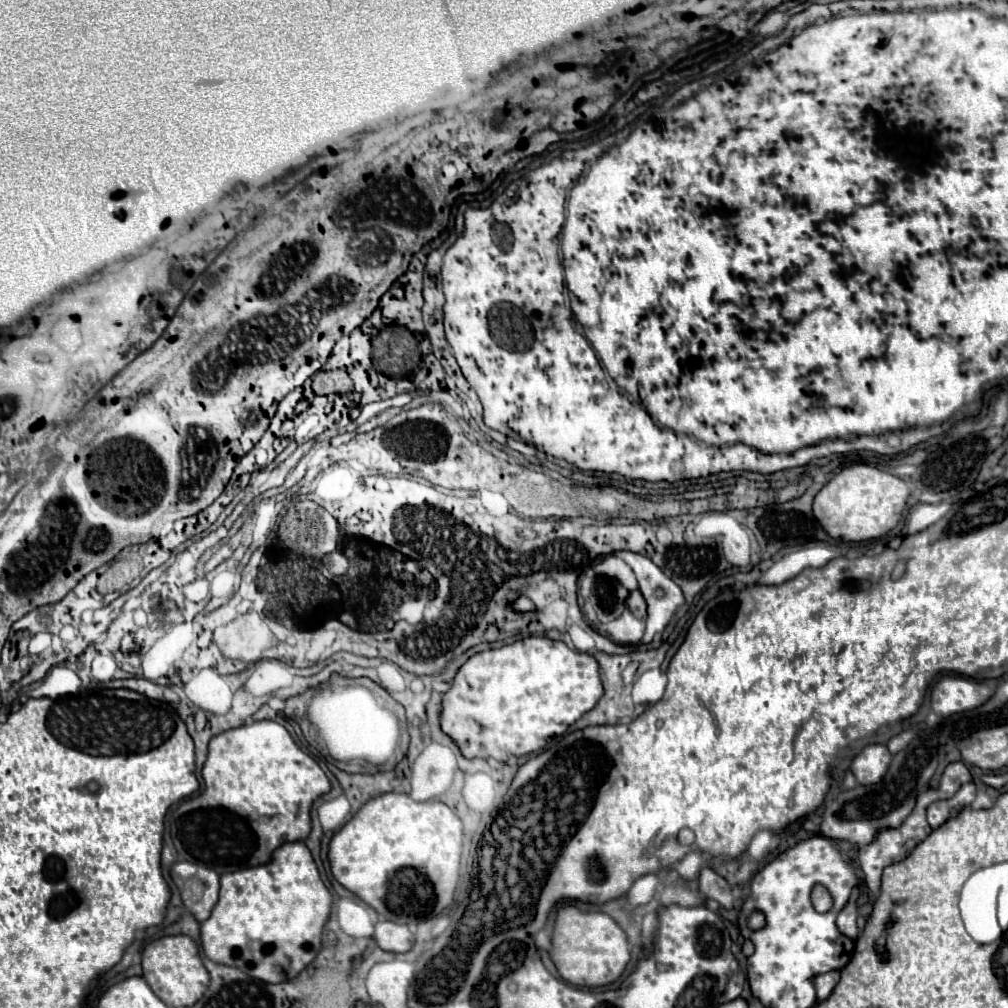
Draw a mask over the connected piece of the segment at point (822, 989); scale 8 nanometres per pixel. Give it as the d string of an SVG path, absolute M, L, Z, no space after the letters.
M827 971L827 973L817 975L817 977L813 979L813 985L815 985L815 991L817 991L819 1001L827 999L827 995L835 989L837 981L839 981L839 971Z

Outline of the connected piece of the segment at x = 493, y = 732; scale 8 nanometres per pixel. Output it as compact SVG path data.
M527 637L511 645L489 649L473 655L455 675L451 691L443 695L441 727L465 751L465 757L507 761L511 755L521 757L541 751L549 737L561 735L579 717L591 711L603 695L601 667L589 653L569 649L563 641L547 637Z

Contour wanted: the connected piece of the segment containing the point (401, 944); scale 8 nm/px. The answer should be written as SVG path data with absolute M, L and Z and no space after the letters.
M379 921L375 925L373 939L381 949L393 953L407 953L415 943L415 935L409 931L407 925L399 925L391 921Z

